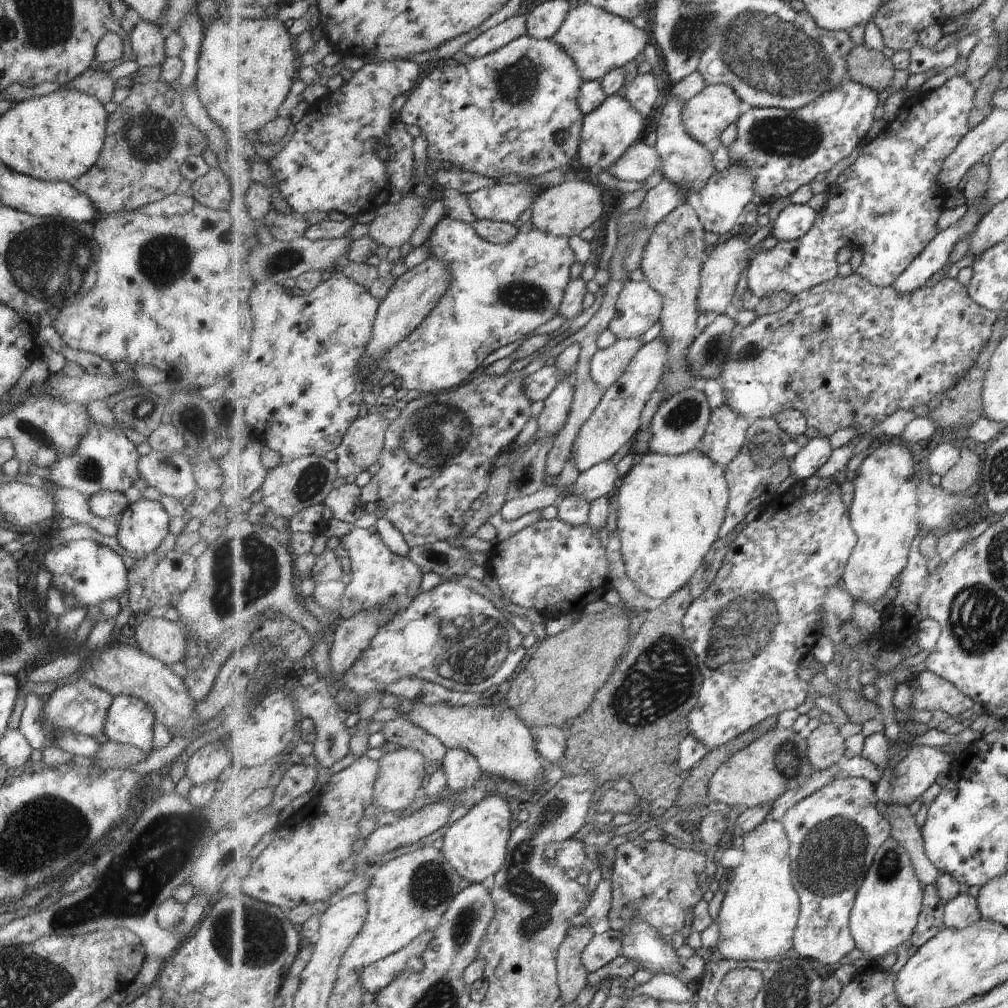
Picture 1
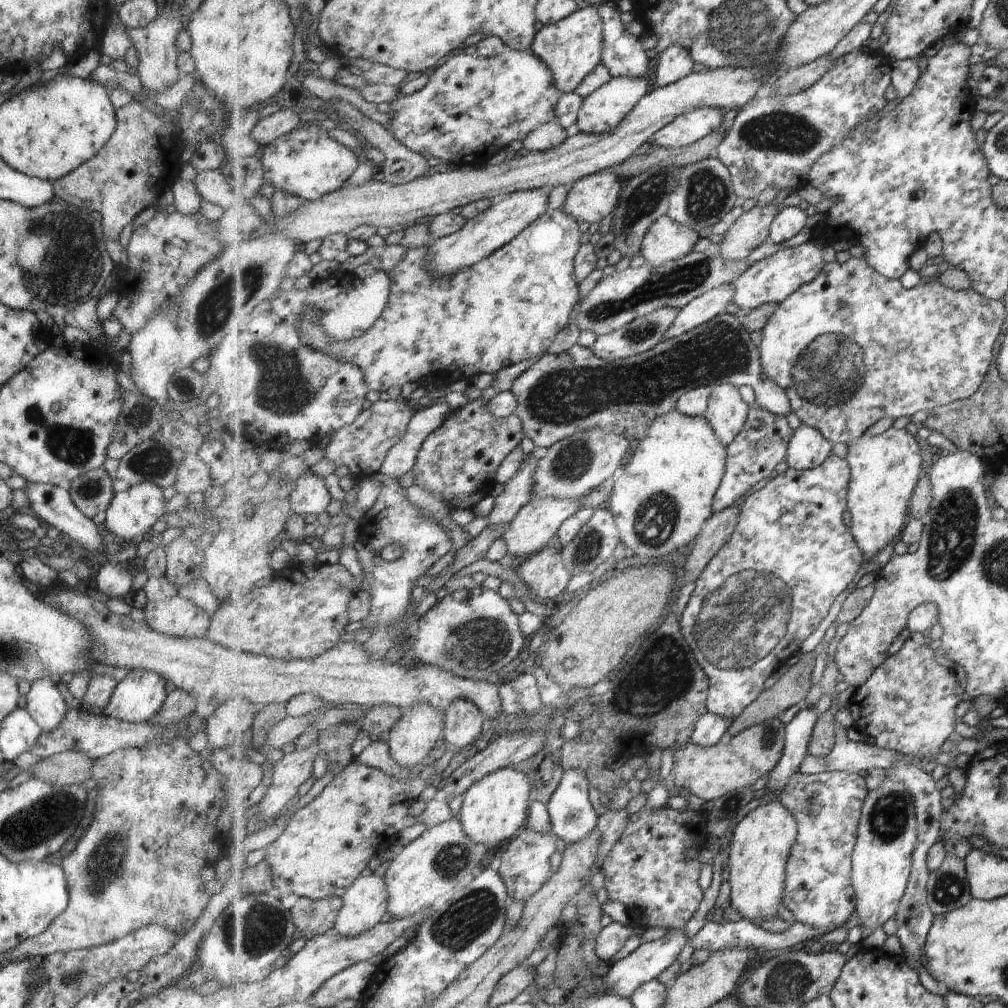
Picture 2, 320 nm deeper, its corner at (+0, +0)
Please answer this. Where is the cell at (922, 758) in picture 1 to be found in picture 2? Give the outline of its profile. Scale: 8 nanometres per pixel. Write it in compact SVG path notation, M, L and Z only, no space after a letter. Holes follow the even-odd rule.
M911 632L902 647L876 668L863 686L850 692L852 699L848 703L854 735L872 736L875 744L881 748L914 756L915 762L919 764L926 762L925 756L929 754L936 757L943 742L953 737L957 720L955 713L957 706L963 702L959 694L965 694L965 688L957 680L953 667L939 664L936 652L928 646L928 643L929 640L923 633Z

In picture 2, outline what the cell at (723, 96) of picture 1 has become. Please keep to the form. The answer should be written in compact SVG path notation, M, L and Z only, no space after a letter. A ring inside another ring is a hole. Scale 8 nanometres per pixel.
M703 107L695 109L693 112L678 116L673 122L670 122L665 128L654 134L650 140L651 148L662 147L663 149L678 149L689 146L706 136L709 136L714 130L721 129L721 124L725 123L723 114L717 107Z

